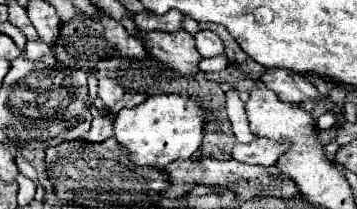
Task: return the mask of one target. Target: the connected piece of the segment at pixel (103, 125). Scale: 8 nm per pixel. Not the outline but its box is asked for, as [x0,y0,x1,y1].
[83,110,113,142]

